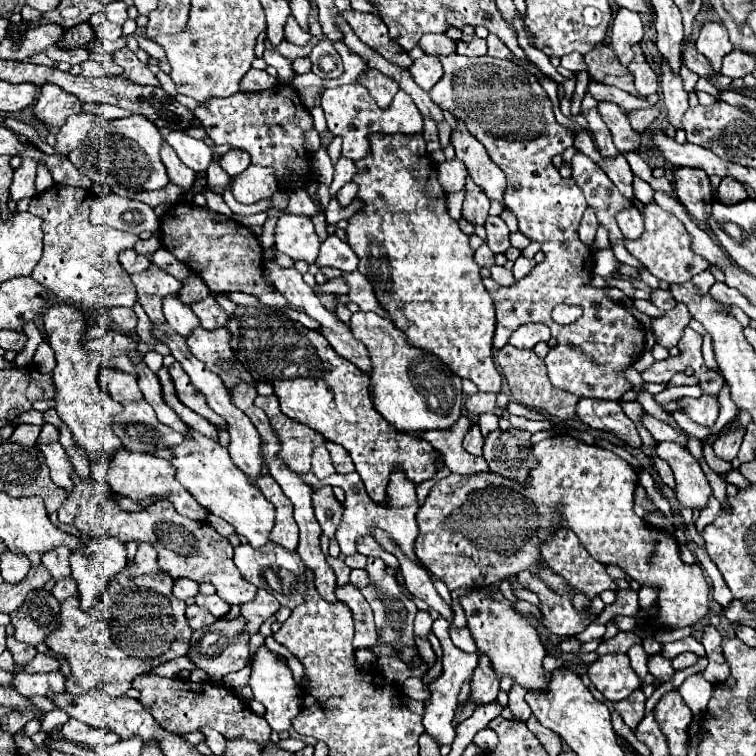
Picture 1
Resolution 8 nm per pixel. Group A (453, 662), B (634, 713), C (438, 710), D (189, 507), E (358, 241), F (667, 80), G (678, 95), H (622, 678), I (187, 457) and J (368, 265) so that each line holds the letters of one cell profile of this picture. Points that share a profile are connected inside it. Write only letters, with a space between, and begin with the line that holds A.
A C
B
D
E J
F G
H
I

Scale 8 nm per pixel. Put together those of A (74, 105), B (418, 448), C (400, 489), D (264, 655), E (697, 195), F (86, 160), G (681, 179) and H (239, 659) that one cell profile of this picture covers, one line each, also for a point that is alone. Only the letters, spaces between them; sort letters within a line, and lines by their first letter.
A
B
C
D
E G
F
H

